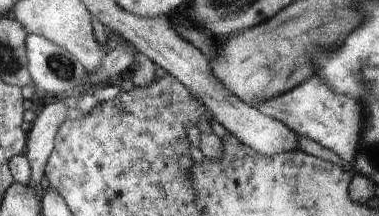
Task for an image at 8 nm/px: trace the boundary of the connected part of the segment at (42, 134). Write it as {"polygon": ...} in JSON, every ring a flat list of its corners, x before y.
{"polygon":[[59,100,46,105,32,121,28,148,24,153,31,167,31,188,43,179,45,165,55,146,53,139,57,135,57,129,67,118,68,108,64,101]]}

